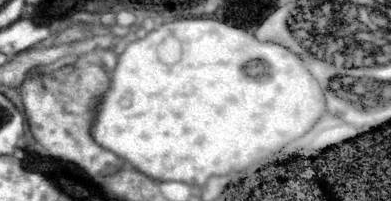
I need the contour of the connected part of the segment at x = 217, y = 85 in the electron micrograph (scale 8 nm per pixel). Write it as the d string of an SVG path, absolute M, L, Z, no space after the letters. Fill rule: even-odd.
M177 19L171 23L161 25L159 29L147 33L143 39L137 39L127 45L127 49L117 57L117 67L113 69L109 87L101 99L101 103L95 107L95 123L91 127L91 135L97 145L113 151L119 159L135 167L139 173L155 179L155 181L181 181L189 185L205 185L209 177L213 175L229 175L237 171L253 171L261 169L265 165L265 159L269 161L269 153L279 151L287 143L299 139L305 135L313 123L325 113L325 99L319 83L313 79L313 75L303 67L303 61L291 53L287 47L277 43L261 43L255 39L255 35L247 33L241 27L217 21L217 19Z

